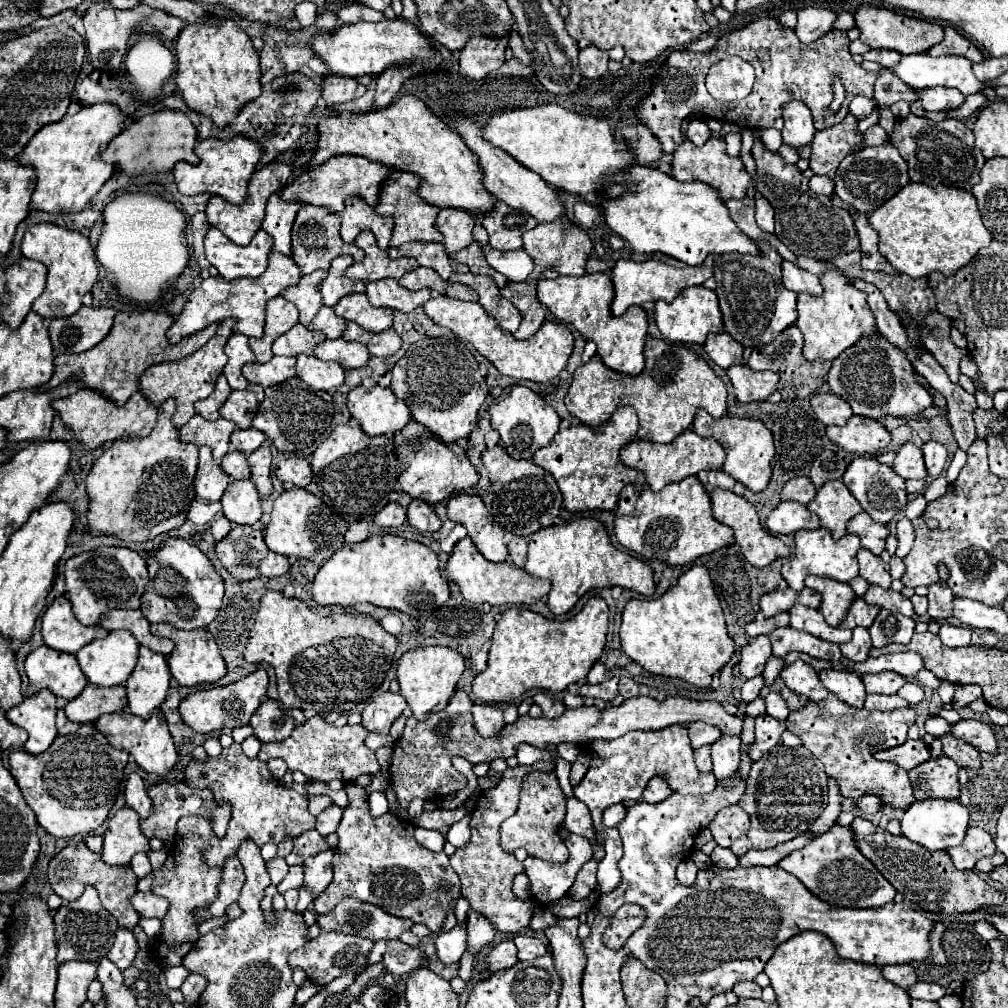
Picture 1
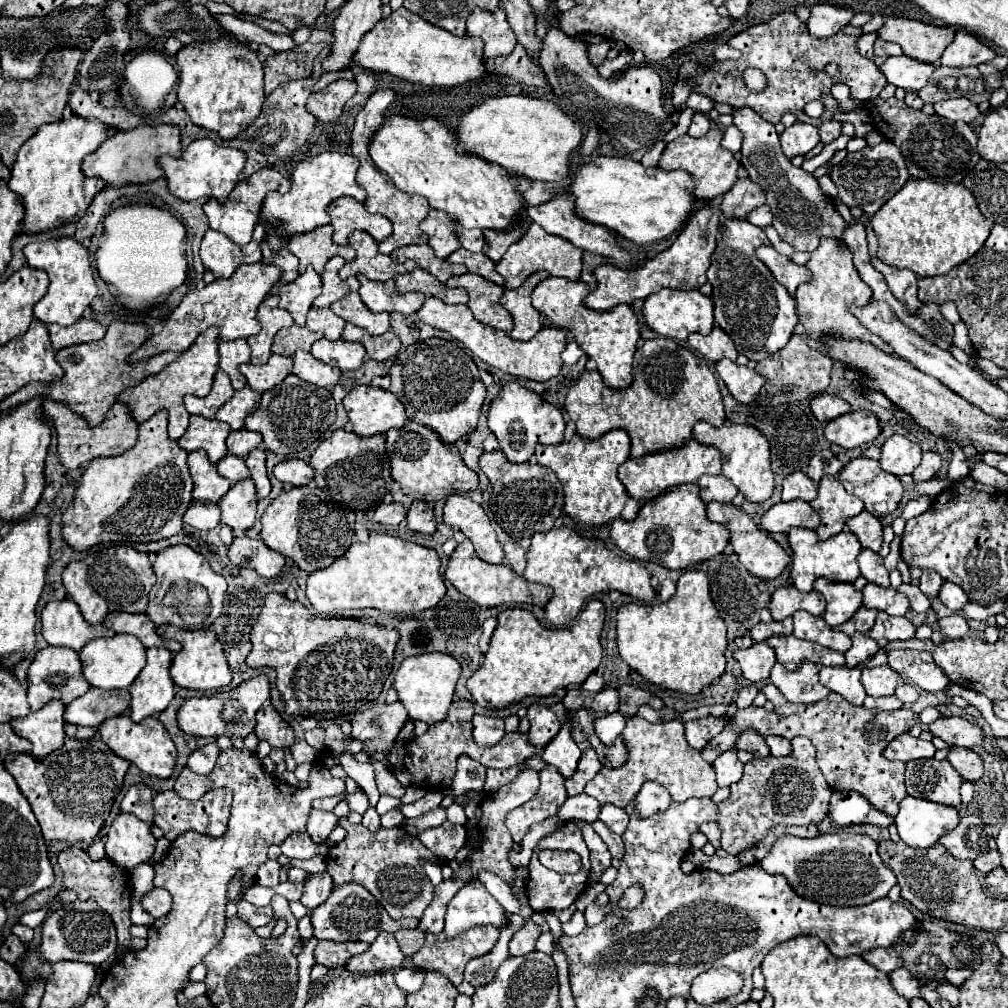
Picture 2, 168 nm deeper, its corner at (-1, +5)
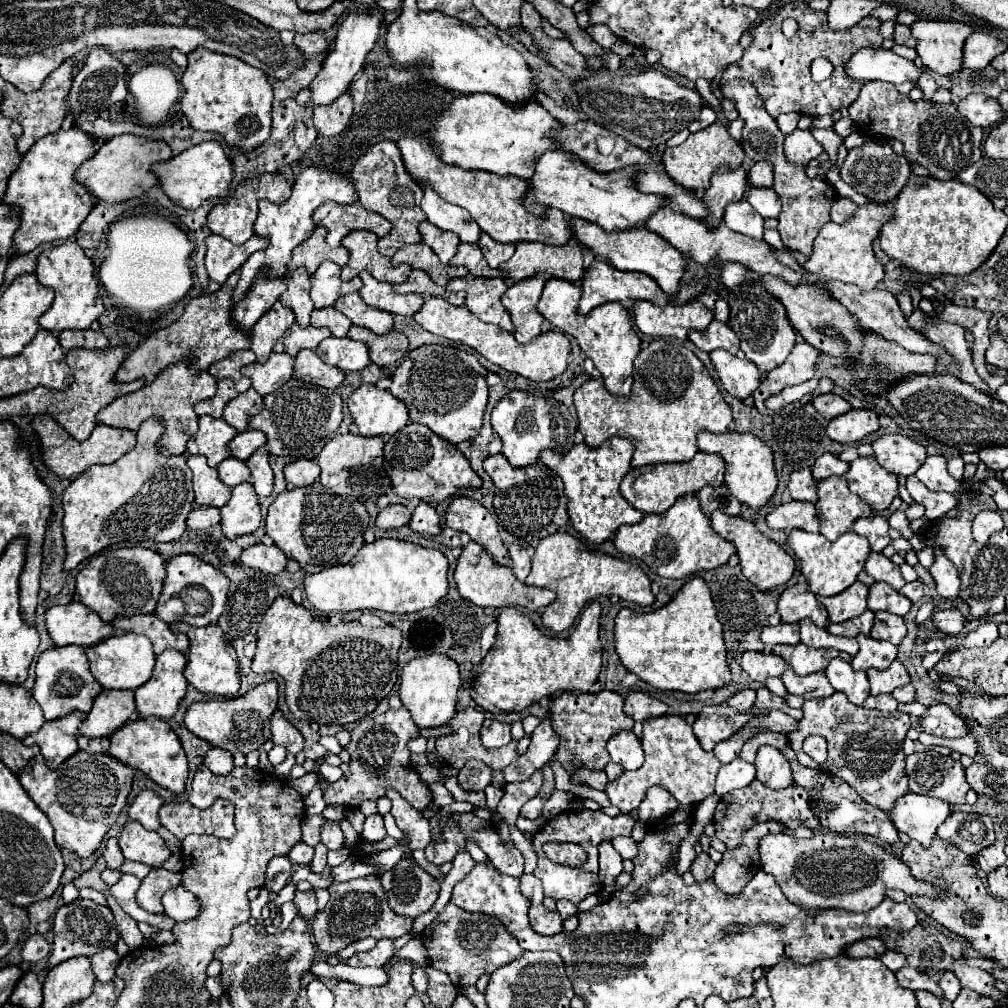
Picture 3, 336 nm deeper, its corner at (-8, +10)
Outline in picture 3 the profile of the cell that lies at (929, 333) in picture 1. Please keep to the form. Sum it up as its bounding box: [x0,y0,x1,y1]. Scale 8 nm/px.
[830,197,858,223]

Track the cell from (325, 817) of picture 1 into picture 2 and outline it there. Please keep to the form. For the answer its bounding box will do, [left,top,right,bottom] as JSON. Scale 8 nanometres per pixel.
[307,810,337,844]

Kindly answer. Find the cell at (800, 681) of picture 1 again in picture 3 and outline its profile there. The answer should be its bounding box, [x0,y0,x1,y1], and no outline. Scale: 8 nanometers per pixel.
[780,669,834,699]

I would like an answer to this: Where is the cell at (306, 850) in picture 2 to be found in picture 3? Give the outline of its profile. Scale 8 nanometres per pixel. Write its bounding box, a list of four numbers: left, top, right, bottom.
[288,843,314,865]

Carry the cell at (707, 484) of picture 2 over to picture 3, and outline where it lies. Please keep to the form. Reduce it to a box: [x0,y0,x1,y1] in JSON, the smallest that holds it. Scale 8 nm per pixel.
[698,487,740,515]

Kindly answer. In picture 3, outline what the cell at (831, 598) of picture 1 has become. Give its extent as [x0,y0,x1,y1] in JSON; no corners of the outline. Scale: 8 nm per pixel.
[818,581,868,623]

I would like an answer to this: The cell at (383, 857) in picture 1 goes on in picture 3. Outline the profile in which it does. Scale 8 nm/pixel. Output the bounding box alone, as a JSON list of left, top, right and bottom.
[378,857,440,917]

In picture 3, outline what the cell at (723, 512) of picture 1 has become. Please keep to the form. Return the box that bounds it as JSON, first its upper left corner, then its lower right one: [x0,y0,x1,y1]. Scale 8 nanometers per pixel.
[710,513,794,591]

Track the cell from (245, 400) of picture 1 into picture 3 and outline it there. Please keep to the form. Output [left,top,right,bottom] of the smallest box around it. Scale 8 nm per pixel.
[222,389,262,433]

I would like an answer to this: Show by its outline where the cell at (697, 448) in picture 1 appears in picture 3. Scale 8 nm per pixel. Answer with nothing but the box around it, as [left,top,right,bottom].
[620,453,724,515]

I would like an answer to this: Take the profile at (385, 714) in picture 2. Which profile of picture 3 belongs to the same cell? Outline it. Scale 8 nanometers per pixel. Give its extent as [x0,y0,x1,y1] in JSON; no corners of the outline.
[324,707,432,811]

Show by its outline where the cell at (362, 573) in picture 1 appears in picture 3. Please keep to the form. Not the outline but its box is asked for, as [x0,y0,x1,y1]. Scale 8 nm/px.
[304,539,448,615]

